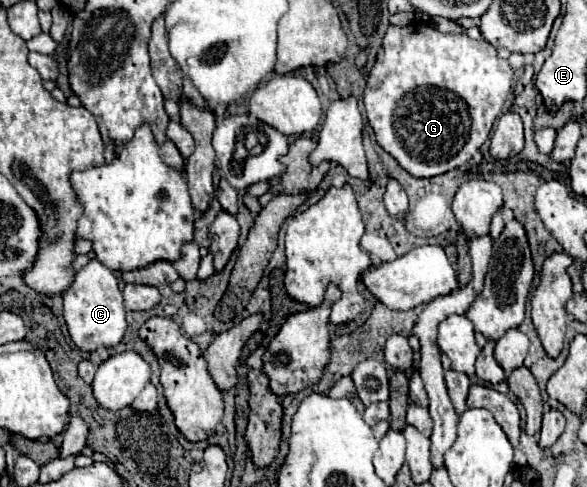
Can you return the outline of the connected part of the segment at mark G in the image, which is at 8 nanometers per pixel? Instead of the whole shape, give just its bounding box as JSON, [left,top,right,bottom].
[363,22,513,178]

